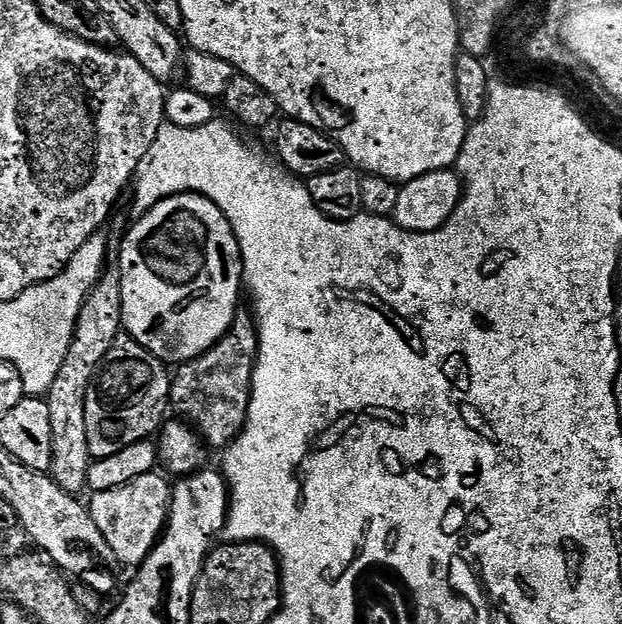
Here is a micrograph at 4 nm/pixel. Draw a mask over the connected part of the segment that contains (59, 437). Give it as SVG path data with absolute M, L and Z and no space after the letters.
M110 266L103 271L96 286L88 294L76 322L72 346L68 346L64 366L60 366L56 382L52 382L44 397L48 414L52 414L52 466L49 475L54 477L65 492L78 494L86 488L88 466L92 459L88 450L88 426L84 423L86 395L94 375L98 373L108 350L112 350L112 346L119 340L123 328L122 272L117 266Z

